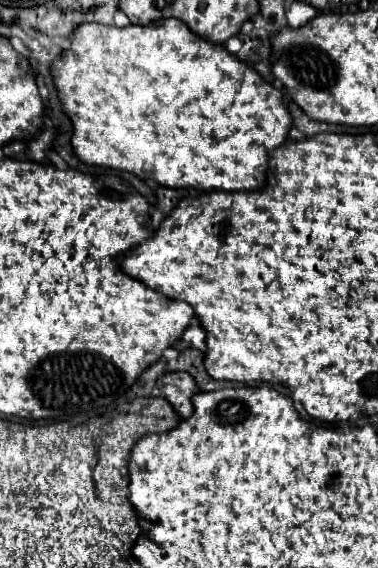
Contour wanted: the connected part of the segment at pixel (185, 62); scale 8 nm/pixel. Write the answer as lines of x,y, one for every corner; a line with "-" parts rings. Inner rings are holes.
160,19
150,25
128,25
128,27
108,27
100,23
82,23
74,29
70,39
68,53
62,53
50,63
50,73
54,79
54,87
58,91
58,99
62,103
62,111
72,121
72,149
78,159
86,165
100,165
120,171
130,171
140,179
154,179
164,187
198,187
198,189
220,189
220,191
252,191
260,189
266,183
266,167
268,167
268,151
282,145
288,137
288,129
292,127
292,117
288,107
282,103
282,91
274,89
266,83
254,69
240,63
234,55
224,51
222,45
208,43
200,39
196,33
188,31
188,27
180,19

